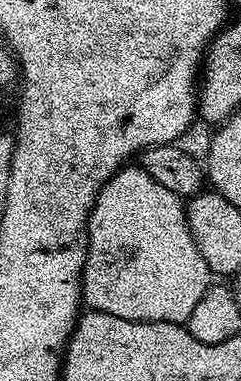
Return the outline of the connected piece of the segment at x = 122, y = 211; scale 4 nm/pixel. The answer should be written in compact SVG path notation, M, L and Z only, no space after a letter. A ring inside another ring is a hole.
M126 165L122 167L117 174L112 175L112 177L101 186L101 191L97 195L97 200L93 206L93 212L89 214L89 232L85 249L85 268L81 274L81 298L84 306L95 311L107 313L111 317L123 317L132 323L184 324L189 320L191 317L191 309L195 309L195 304L199 302L199 297L203 297L203 293L207 293L207 289L211 285L211 272L207 261L203 261L203 257L191 237L189 226L185 220L185 208L186 204L183 202L182 196L171 193L171 189L159 185L159 181L155 181L155 177L151 177L151 173L147 173L140 165Z

